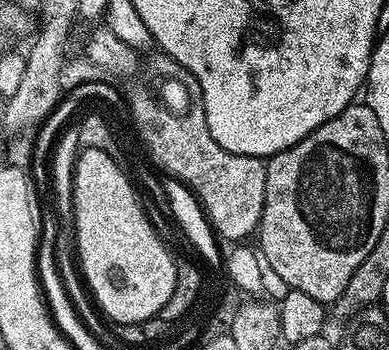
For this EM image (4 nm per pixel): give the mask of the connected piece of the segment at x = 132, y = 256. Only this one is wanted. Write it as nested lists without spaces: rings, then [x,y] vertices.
[[[104,150],[78,153],[74,166],[77,264],[99,312],[115,326],[143,324],[162,313],[173,294],[177,261],[150,224],[129,177]]]

